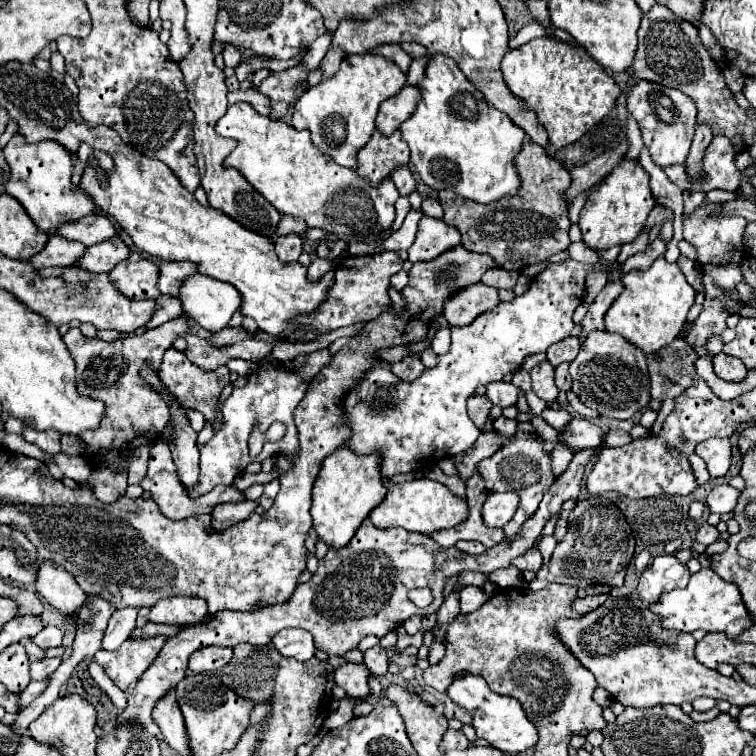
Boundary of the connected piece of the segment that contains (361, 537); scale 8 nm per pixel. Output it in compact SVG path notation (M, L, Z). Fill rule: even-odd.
M580 450L574 454L568 470L554 480L550 490L544 494L544 500L540 502L538 510L528 518L520 530L520 534L512 542L500 542L494 548L488 548L486 552L478 556L468 556L464 552L458 552L456 548L442 548L436 544L430 536L392 528L392 530L380 530L372 526L372 520L366 518L360 528L356 530L354 538L340 550L328 548L328 554L320 560L318 570L314 572L312 580L306 584L300 584L294 592L294 596L282 604L282 606L268 606L256 612L232 612L224 610L218 612L210 624L190 626L182 630L178 636L168 638L164 648L160 650L158 658L152 662L152 666L142 674L140 682L134 686L134 690L128 696L128 706L118 716L118 722L130 722L136 720L142 726L152 724L152 708L164 696L170 688L174 688L184 676L188 668L188 658L192 652L204 648L204 646L236 646L240 642L250 642L254 646L270 644L272 636L280 632L282 628L304 628L314 636L314 642L318 650L324 650L330 656L344 656L348 650L356 648L358 642L374 634L378 638L386 636L388 632L396 630L398 624L408 620L410 616L428 616L436 612L444 600L444 586L448 576L456 576L462 570L474 570L490 574L498 568L508 568L510 562L518 556L522 556L530 546L536 544L536 538L540 538L542 528L546 520L556 514L566 500L576 500L580 492L580 480L584 474L584 468L588 460L594 456L594 450ZM430 586L434 600L428 608L418 608L414 602L410 602L408 592L414 588Z

